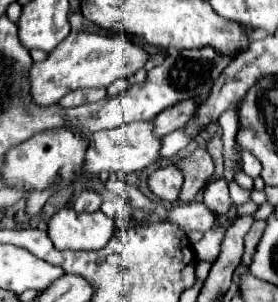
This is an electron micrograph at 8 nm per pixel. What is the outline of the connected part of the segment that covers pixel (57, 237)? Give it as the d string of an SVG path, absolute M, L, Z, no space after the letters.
M67 207L49 221L49 239L59 251L97 251L113 237L115 223L101 211L75 213Z

